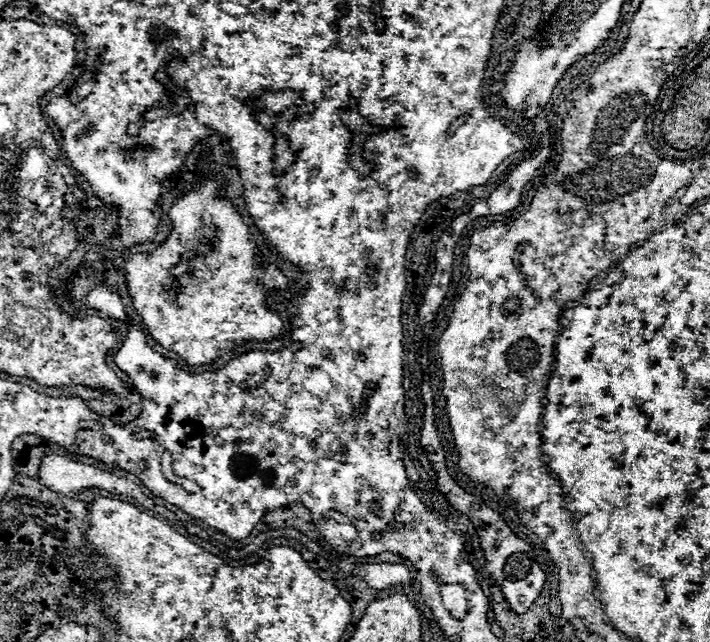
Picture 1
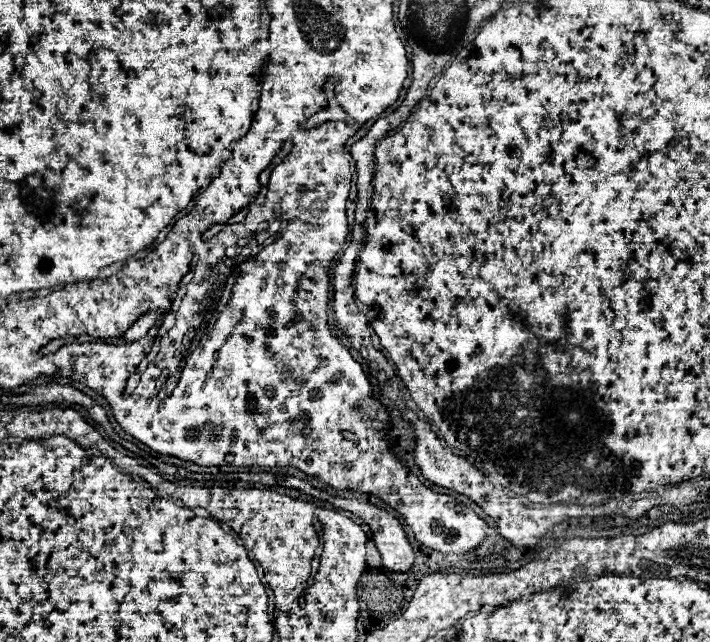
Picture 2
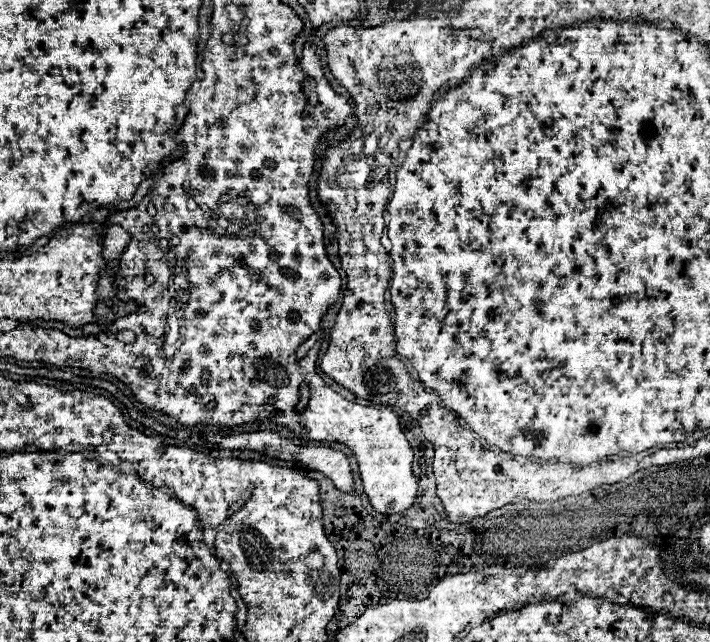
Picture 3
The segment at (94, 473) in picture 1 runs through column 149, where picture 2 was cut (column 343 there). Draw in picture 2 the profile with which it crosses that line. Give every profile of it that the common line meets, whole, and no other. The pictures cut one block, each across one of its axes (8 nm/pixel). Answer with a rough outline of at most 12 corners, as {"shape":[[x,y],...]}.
{"shape":[[292,476],[282,486],[303,491],[364,518],[384,566],[408,572],[414,550],[400,520],[370,502],[348,500]]}

